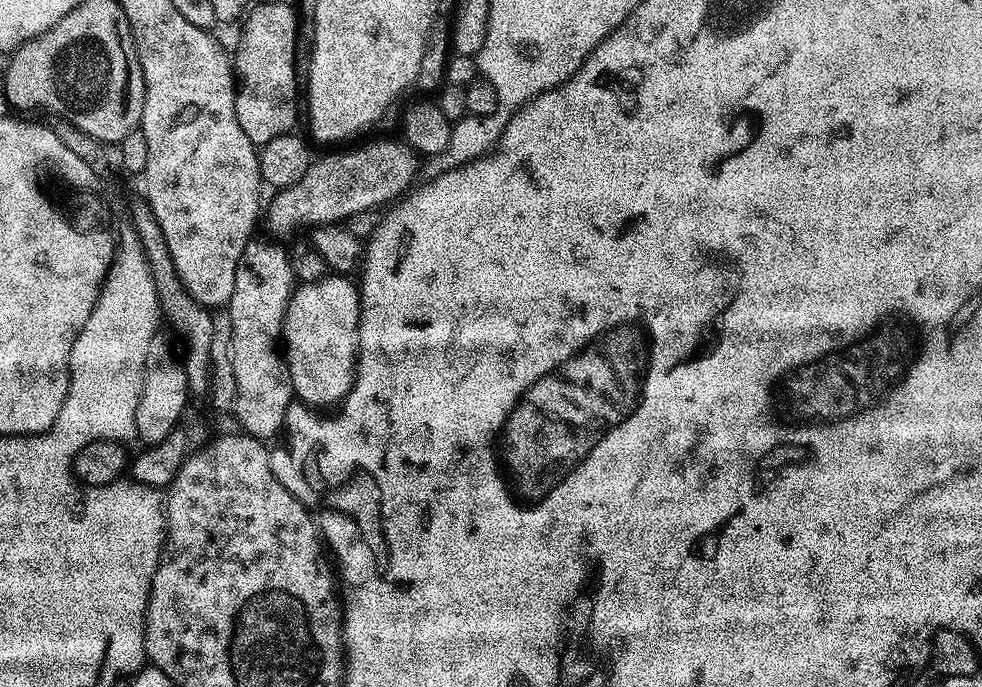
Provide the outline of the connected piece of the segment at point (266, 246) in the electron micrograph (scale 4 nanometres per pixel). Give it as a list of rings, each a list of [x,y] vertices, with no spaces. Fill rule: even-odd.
[[[253,238],[249,240],[246,250],[242,250],[242,258],[238,258],[236,263],[236,277],[234,278],[234,294],[228,299],[226,305],[226,312],[230,316],[230,322],[233,323],[232,334],[232,362],[234,370],[234,378],[237,380],[238,395],[236,397],[236,404],[234,407],[235,415],[240,415],[240,424],[245,433],[250,436],[255,436],[256,439],[265,442],[271,441],[271,436],[281,431],[284,426],[284,419],[286,418],[286,410],[294,402],[294,393],[292,391],[292,379],[288,373],[288,364],[284,361],[282,355],[282,333],[284,330],[284,316],[287,314],[288,304],[292,301],[292,293],[297,287],[298,281],[296,276],[296,270],[294,267],[293,257],[288,257],[288,252],[280,244],[275,244],[272,240],[259,240],[259,238]]]

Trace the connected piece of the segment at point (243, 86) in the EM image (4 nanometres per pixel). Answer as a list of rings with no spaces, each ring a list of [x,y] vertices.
[[[260,4],[247,13],[244,38],[240,50],[234,54],[234,72],[238,77],[236,117],[238,126],[250,142],[263,146],[270,138],[289,135],[296,124],[296,12],[288,4]]]

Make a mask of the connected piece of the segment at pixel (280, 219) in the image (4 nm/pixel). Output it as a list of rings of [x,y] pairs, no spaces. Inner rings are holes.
[[[372,140],[361,148],[348,148],[345,152],[332,150],[321,160],[313,159],[302,182],[294,182],[294,186],[279,189],[273,195],[276,196],[272,200],[273,230],[292,232],[300,224],[340,224],[360,211],[379,209],[379,204],[391,205],[395,196],[401,197],[413,187],[416,172],[418,176],[417,153],[407,143],[397,140]]]

